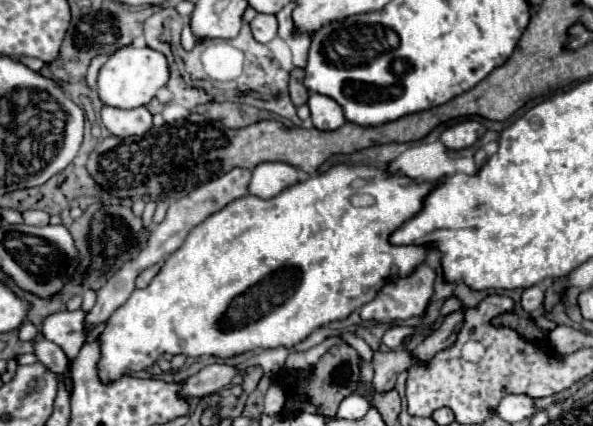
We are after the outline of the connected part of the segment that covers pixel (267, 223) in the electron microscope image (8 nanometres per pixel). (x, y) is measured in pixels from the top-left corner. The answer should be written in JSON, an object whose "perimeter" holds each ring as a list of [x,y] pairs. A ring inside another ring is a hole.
{"perimeter":[[[336,165],[332,169],[328,169],[322,175],[310,177],[304,183],[292,185],[290,189],[284,189],[280,195],[272,197],[272,199],[260,199],[254,195],[246,195],[240,197],[236,201],[232,201],[230,205],[226,205],[224,209],[220,209],[218,213],[212,213],[206,221],[202,221],[202,225],[194,227],[190,231],[190,235],[186,237],[186,243],[176,249],[160,267],[160,271],[154,275],[154,279],[148,283],[146,289],[134,289],[132,295],[126,299],[124,305],[120,305],[114,315],[108,319],[104,331],[98,335],[100,341],[100,359],[98,359],[98,377],[102,383],[112,383],[124,375],[132,375],[136,371],[144,371],[150,365],[154,365],[164,353],[170,355],[186,355],[186,357],[202,357],[202,355],[214,355],[220,359],[226,357],[234,357],[240,353],[248,353],[248,351],[256,351],[256,349],[276,349],[276,347],[294,347],[300,341],[304,341],[314,329],[328,325],[332,321],[344,319],[348,317],[354,309],[358,309],[362,303],[372,301],[378,293],[378,289],[382,289],[384,281],[388,281],[392,275],[394,277],[404,277],[406,273],[412,273],[428,255],[428,249],[422,247],[394,247],[388,245],[388,235],[398,229],[398,225],[402,225],[404,221],[408,221],[410,217],[414,217],[414,213],[418,213],[418,209],[422,209],[422,197],[426,197],[426,193],[434,187],[434,183],[414,183],[408,177],[390,177],[386,167],[368,167],[368,165],[360,165],[360,167],[348,167],[348,165]],[[352,195],[370,195],[374,197],[374,203],[368,207],[358,207],[352,205],[350,197]]]}

